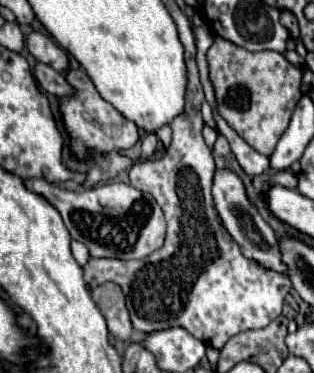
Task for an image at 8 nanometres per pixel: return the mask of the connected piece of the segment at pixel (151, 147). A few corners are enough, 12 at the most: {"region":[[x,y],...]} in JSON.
{"region":[[147,135],[141,141],[141,159],[155,153],[157,135]]}

